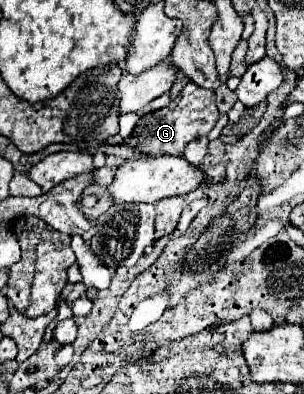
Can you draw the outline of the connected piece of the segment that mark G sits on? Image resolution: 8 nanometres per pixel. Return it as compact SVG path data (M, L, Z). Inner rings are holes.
M188 82L180 96L176 96L170 106L162 108L162 110L156 110L156 112L150 112L146 114L134 128L134 134L132 134L132 142L134 148L142 154L142 156L162 156L162 154L174 154L174 156L182 156L184 154L184 148L186 144L190 144L192 140L196 138L202 138L206 136L212 126L216 124L220 112L216 108L216 96L212 90L206 90L206 88L200 88L196 86L194 82Z

